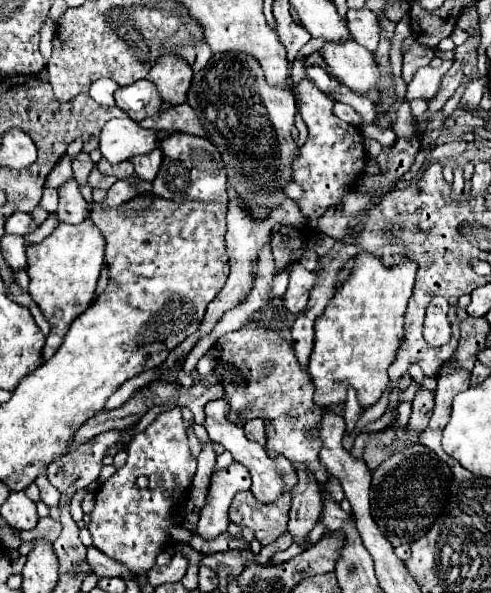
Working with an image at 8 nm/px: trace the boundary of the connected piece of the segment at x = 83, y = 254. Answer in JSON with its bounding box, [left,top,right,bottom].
[26,219,104,359]

